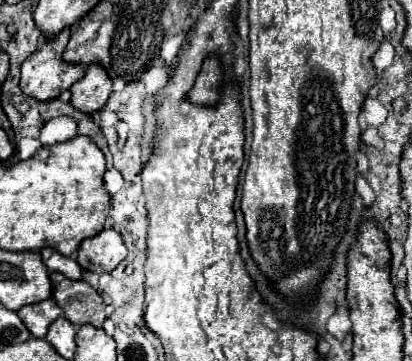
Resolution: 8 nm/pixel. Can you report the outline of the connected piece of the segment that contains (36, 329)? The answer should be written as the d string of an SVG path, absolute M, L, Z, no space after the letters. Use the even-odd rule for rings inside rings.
M54 299L40 301L36 305L26 305L18 311L18 317L24 321L28 331L40 339L46 335L50 323L54 323L60 315L62 315L62 311Z

